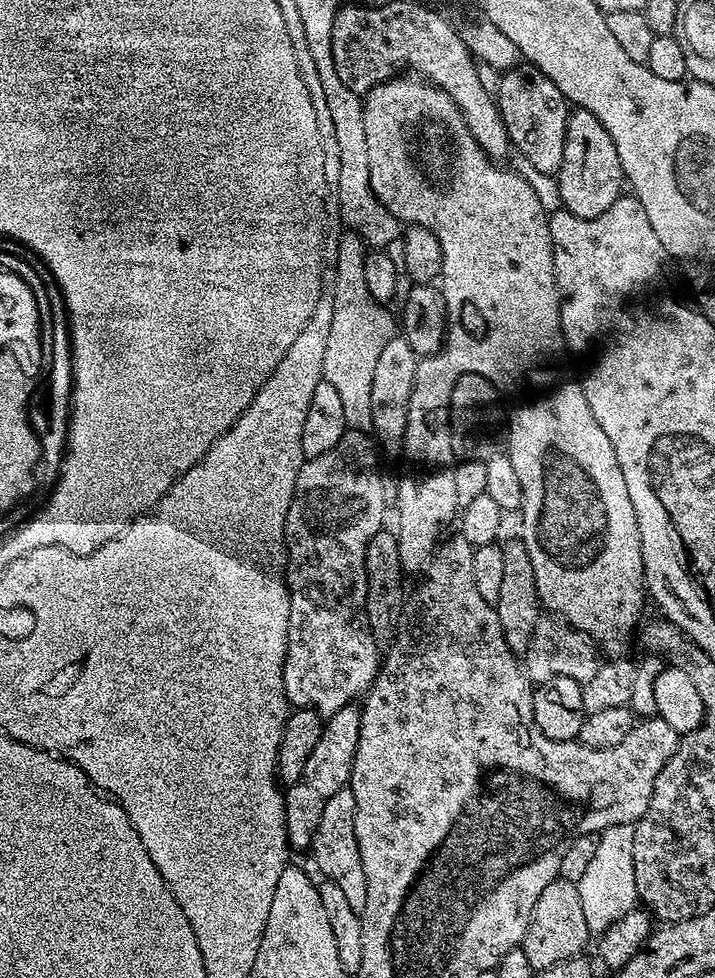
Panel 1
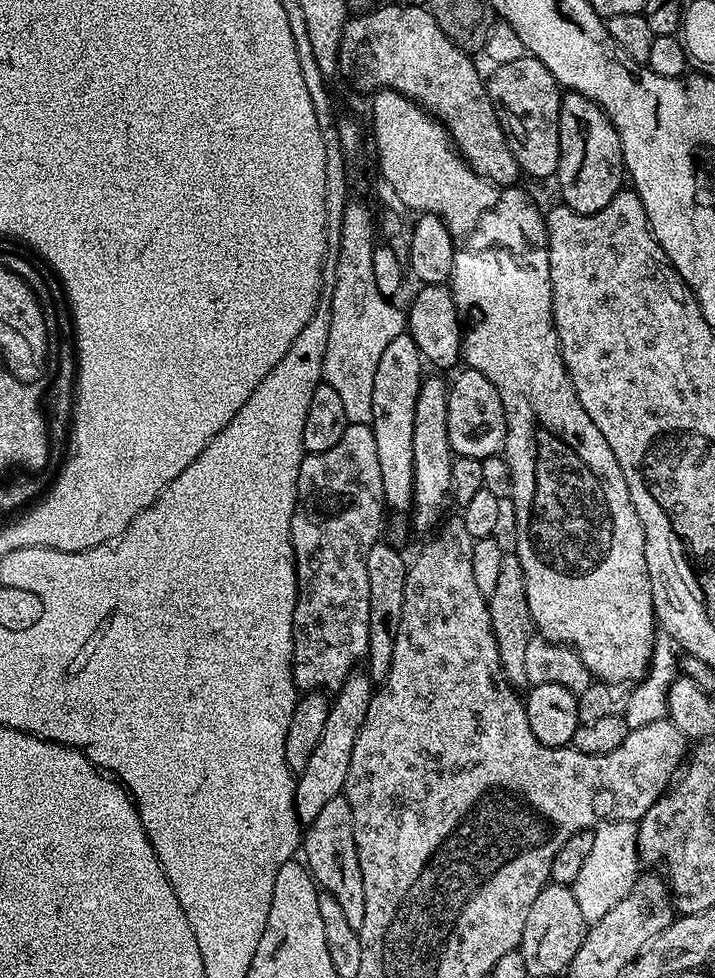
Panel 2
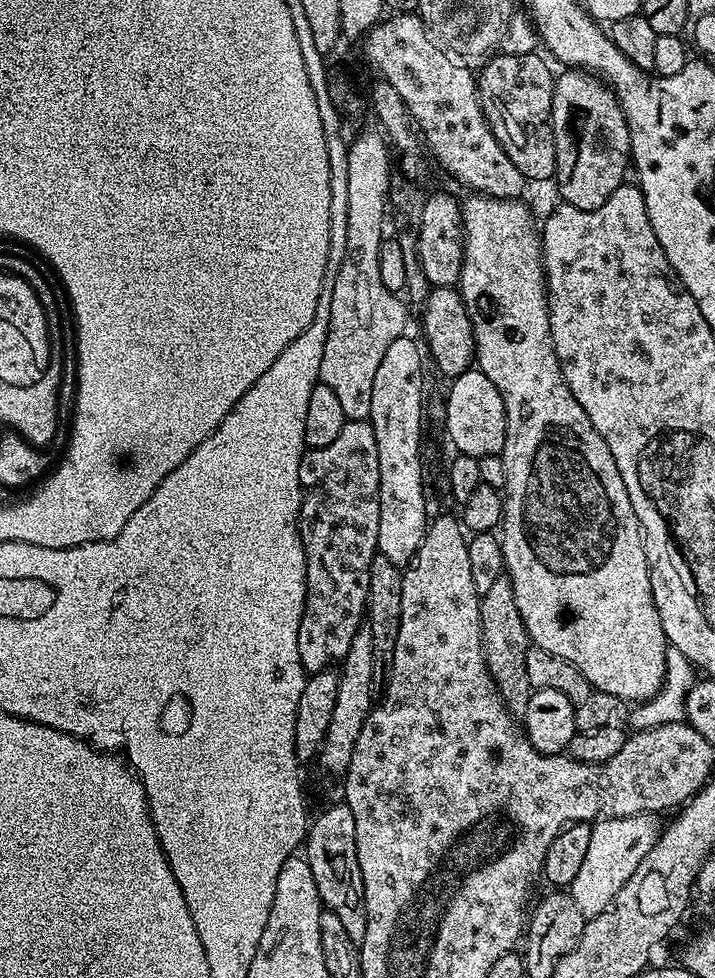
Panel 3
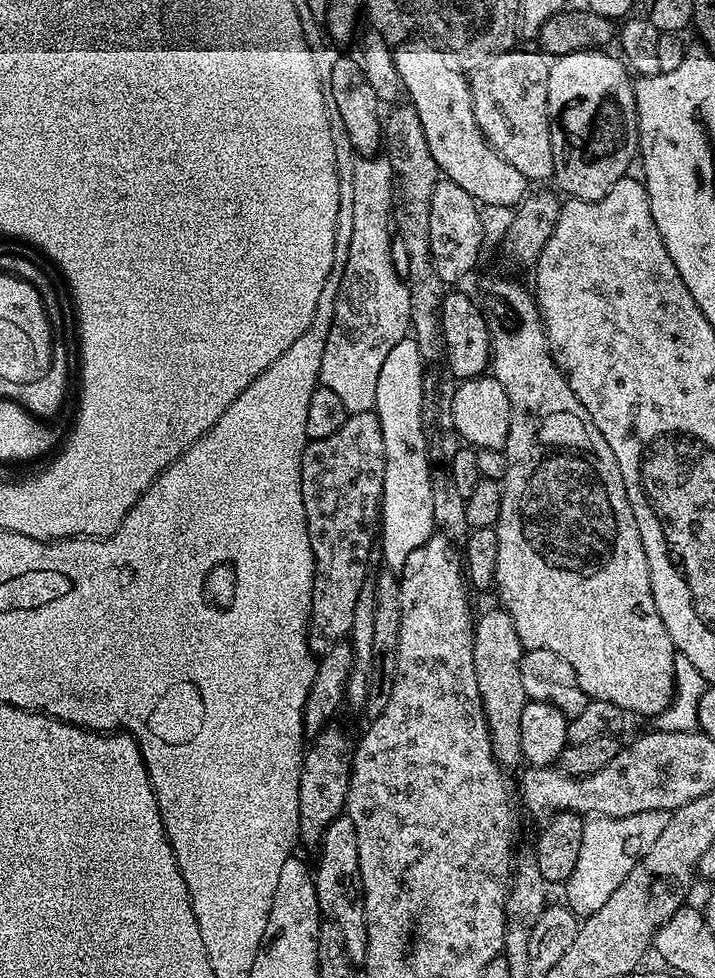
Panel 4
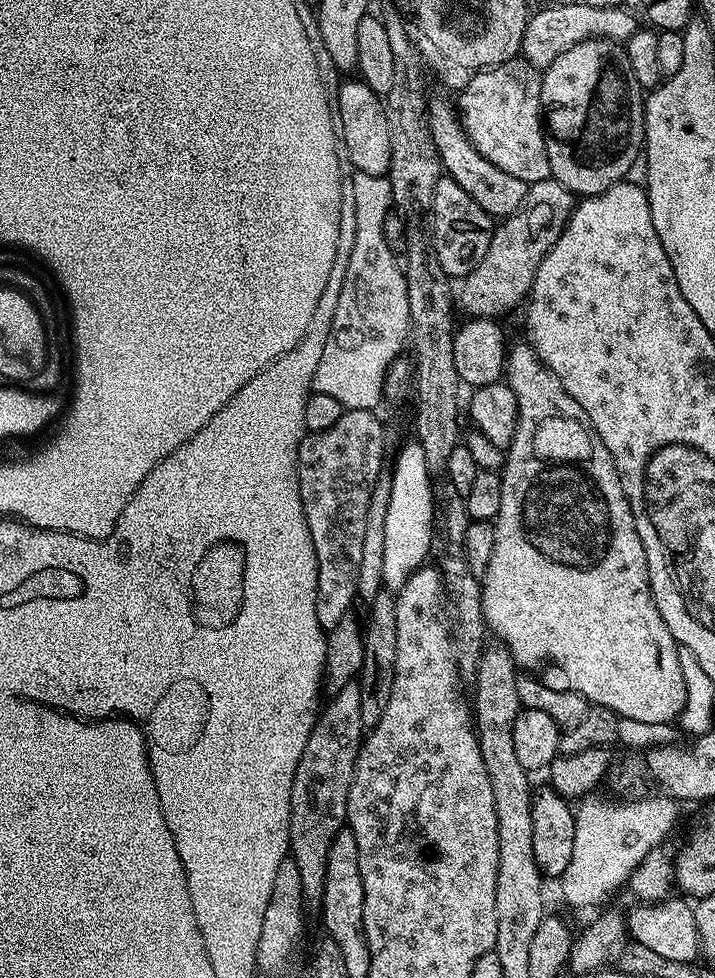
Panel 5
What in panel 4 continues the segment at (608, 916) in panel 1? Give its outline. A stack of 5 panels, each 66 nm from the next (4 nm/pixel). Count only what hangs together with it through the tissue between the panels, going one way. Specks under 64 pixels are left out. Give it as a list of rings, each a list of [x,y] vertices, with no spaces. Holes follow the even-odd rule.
[[[639,812],[633,816],[597,815],[584,826],[582,846],[578,852],[578,863],[574,874],[570,874],[566,885],[567,907],[583,918],[602,910],[614,890],[626,878],[626,874],[637,871],[636,863],[655,846],[660,835],[670,828],[668,812]]]

